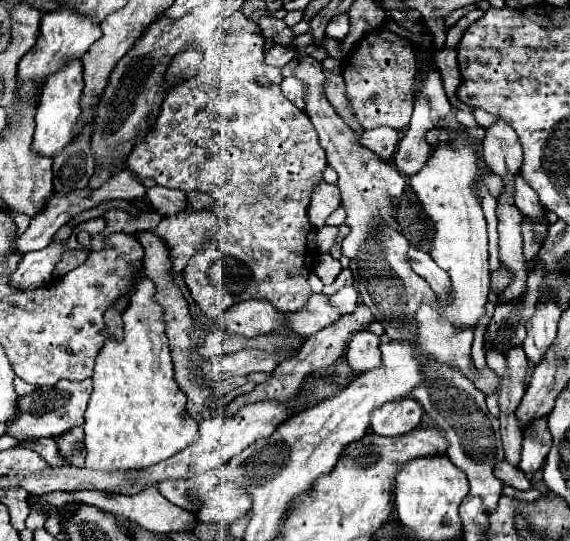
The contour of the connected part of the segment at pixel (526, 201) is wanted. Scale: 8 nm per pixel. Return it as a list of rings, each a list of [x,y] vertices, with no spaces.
[[[521,175],[515,177],[515,205],[527,219],[531,219],[535,237],[543,245],[547,239],[547,229],[549,229],[549,223],[545,221],[545,209],[541,207],[535,191],[523,181]]]

